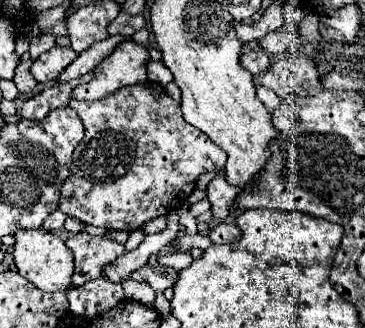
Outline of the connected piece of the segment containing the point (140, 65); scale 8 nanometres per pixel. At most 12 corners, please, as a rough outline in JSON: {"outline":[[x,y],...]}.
{"outline":[[128,39],[72,99],[96,101],[144,83],[148,49]]}

